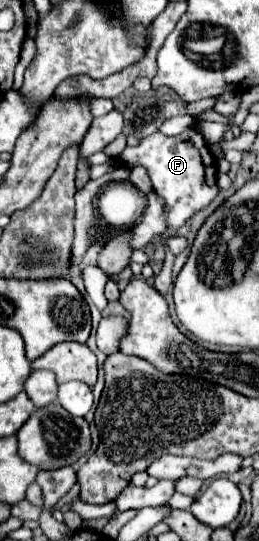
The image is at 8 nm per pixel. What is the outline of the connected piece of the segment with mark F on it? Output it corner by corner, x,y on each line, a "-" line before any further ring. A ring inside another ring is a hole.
155,132
143,138
139,146
133,146
133,148
127,146
123,154
117,158
125,162
125,166
141,164
147,168
153,190
157,192
157,196
169,202
169,208
165,208
165,224
169,230
181,228
193,214
207,208
219,194
217,166
201,132
199,132
199,138
195,140
185,134
169,138
169,136
163,136
161,132

